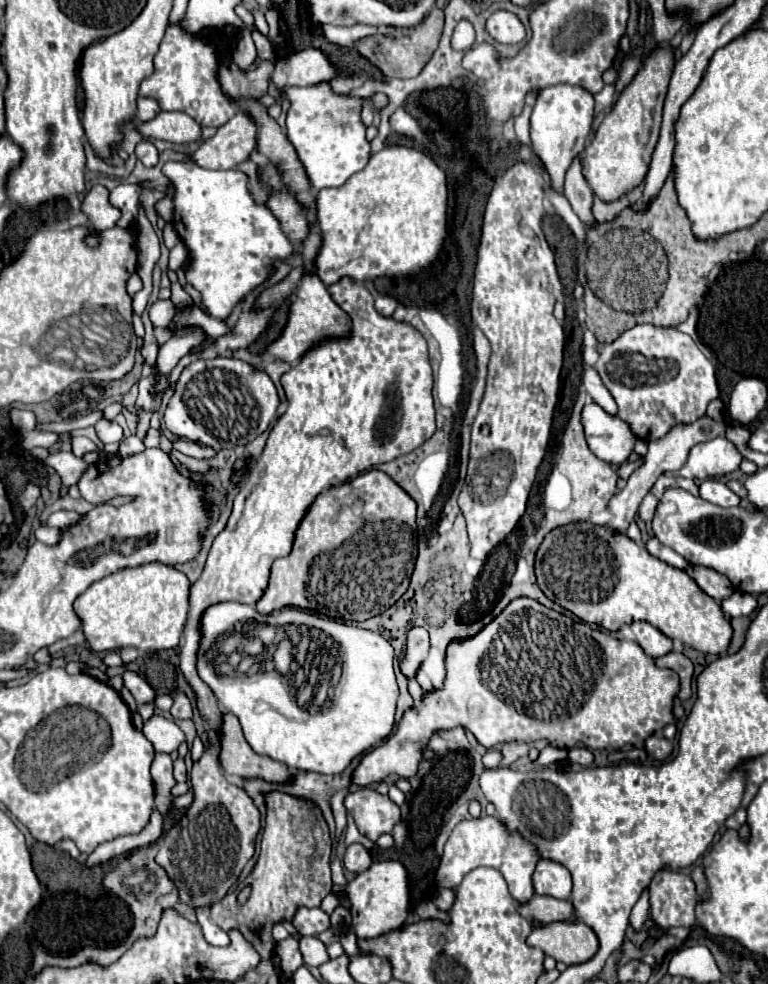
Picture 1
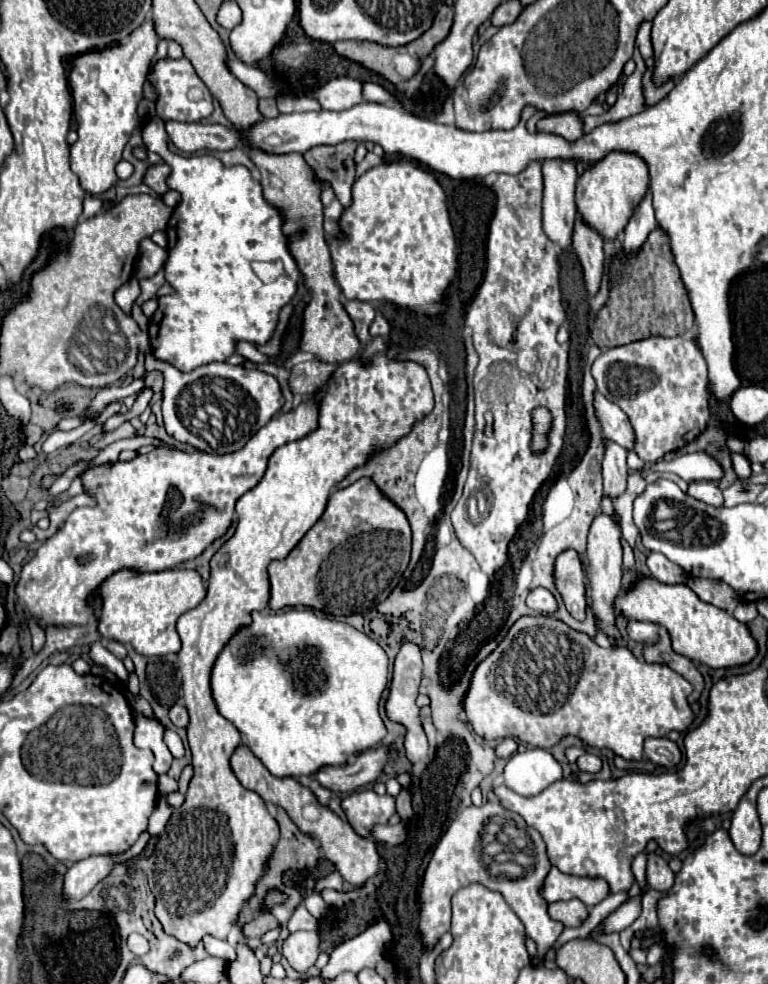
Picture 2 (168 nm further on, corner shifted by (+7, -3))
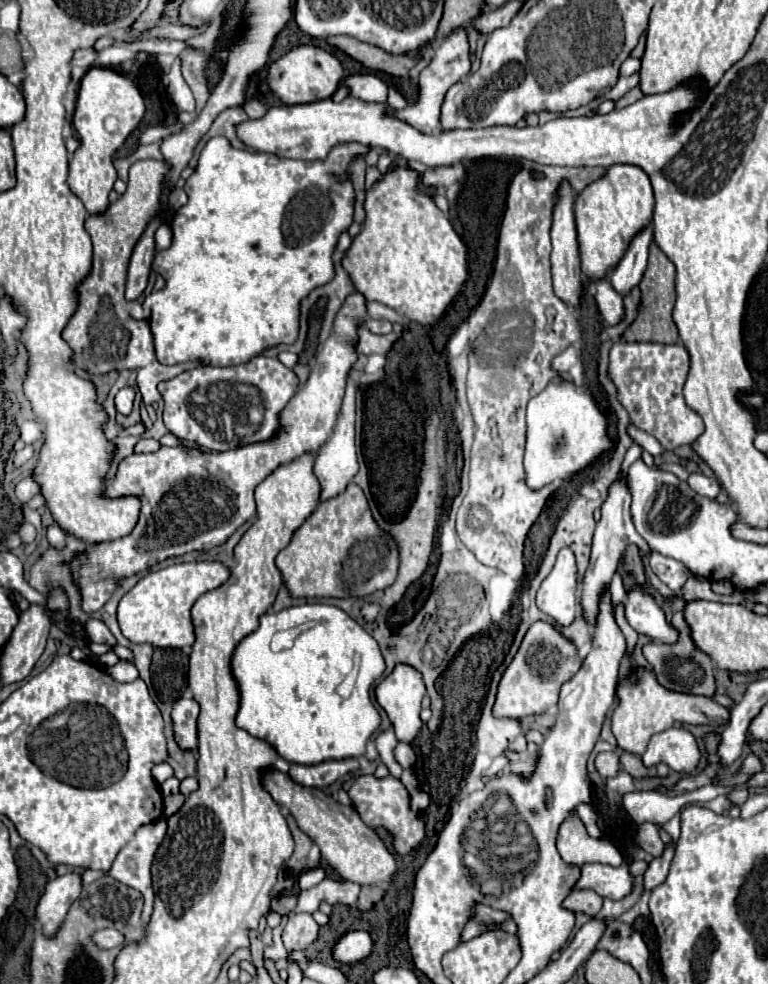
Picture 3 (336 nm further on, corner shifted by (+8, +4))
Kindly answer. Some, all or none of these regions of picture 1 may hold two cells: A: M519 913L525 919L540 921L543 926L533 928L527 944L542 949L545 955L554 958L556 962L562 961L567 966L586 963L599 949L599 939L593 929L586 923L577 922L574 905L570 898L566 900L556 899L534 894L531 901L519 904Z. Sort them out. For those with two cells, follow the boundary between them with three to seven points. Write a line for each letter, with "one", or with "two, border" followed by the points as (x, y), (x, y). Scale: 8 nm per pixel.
A: two, border (576, 922), (559, 920), (543, 924)

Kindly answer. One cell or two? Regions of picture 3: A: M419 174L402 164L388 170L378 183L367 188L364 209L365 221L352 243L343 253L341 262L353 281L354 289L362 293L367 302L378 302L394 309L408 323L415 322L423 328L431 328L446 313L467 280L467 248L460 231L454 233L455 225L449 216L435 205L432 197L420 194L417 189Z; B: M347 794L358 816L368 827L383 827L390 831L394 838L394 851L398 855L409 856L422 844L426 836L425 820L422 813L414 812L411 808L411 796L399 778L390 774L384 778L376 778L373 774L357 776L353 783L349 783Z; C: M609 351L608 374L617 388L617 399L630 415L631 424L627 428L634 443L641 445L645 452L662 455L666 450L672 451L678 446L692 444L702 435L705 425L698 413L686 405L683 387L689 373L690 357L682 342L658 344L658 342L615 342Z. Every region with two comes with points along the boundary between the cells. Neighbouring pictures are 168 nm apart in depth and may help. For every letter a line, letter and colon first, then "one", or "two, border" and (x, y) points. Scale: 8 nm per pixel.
A: one
B: one
C: two, border (631, 424), (633, 423), (641, 430), (653, 436), (666, 449)

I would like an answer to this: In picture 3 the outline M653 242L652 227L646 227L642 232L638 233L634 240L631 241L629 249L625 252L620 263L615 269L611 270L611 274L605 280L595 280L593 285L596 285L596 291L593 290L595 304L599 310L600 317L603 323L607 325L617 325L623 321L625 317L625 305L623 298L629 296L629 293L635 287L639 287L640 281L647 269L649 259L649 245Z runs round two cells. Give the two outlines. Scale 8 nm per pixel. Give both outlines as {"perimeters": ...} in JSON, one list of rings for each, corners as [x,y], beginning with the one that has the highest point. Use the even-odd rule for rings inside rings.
{"perimeters":[[[[646,227],[631,241],[629,249],[625,252],[620,263],[609,274],[609,283],[612,284],[618,296],[629,296],[640,281],[647,269],[649,259],[649,245],[653,242],[652,227]]],[[[608,277],[605,280],[595,280],[593,285],[596,285],[596,291],[593,290],[593,299],[597,304],[603,323],[607,325],[620,324],[625,317],[623,297],[615,293]]]]}

